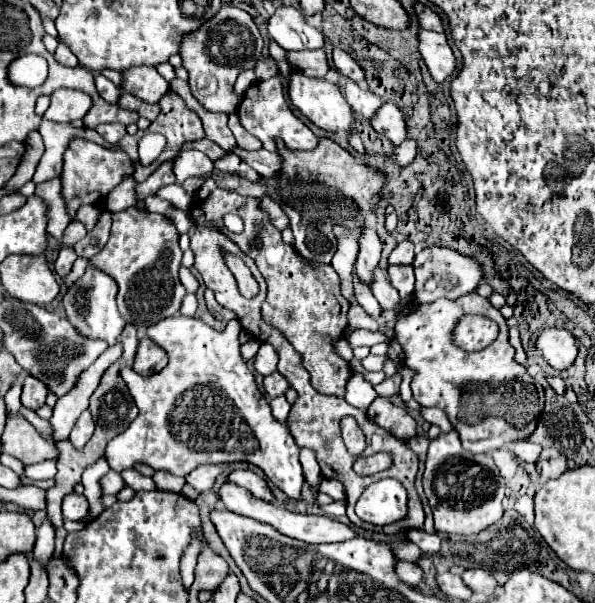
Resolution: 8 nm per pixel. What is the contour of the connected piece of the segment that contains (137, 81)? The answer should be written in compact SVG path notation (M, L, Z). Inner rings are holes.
M139 66L139 70L127 70L123 78L125 78L123 90L147 104L157 104L161 96L169 92L169 82L157 70L151 70L149 66L147 68Z

